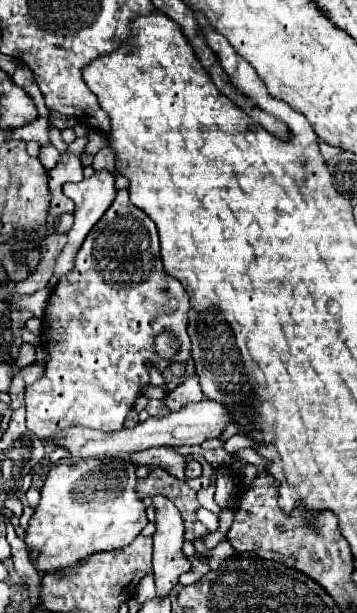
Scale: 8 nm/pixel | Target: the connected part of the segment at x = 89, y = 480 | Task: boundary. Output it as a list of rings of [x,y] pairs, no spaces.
[[[86,458],[74,464],[54,466],[42,486],[42,498],[34,516],[26,528],[26,546],[36,552],[34,566],[42,574],[58,574],[68,568],[76,568],[86,562],[96,552],[112,552],[128,546],[148,524],[146,508],[138,498],[136,486],[136,466],[124,458]]]

